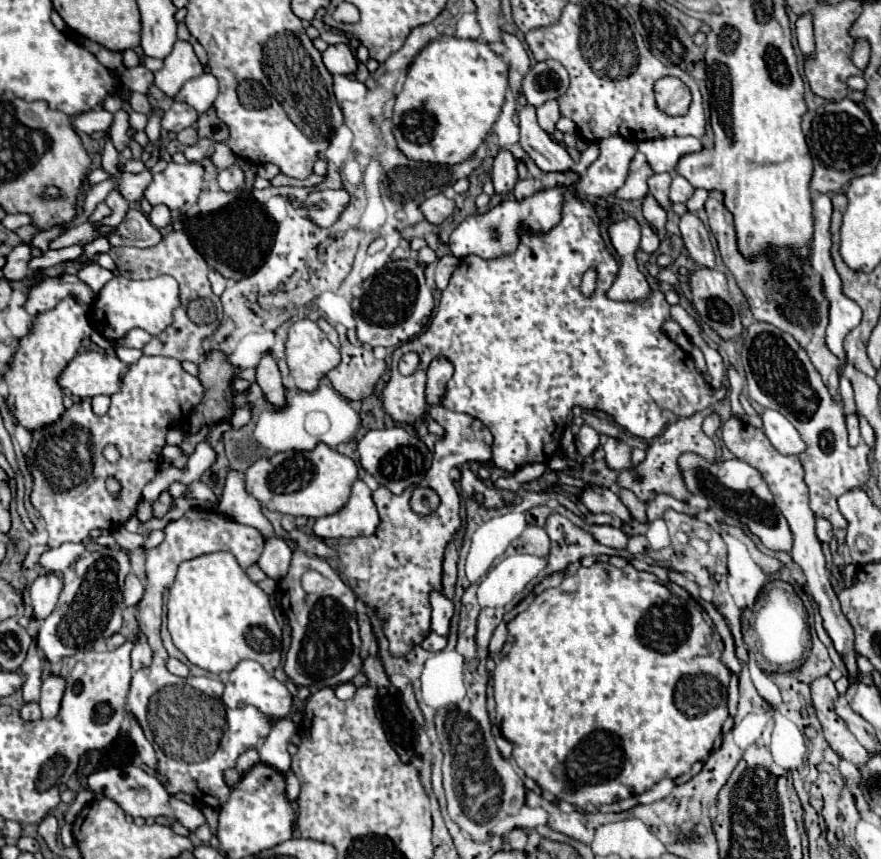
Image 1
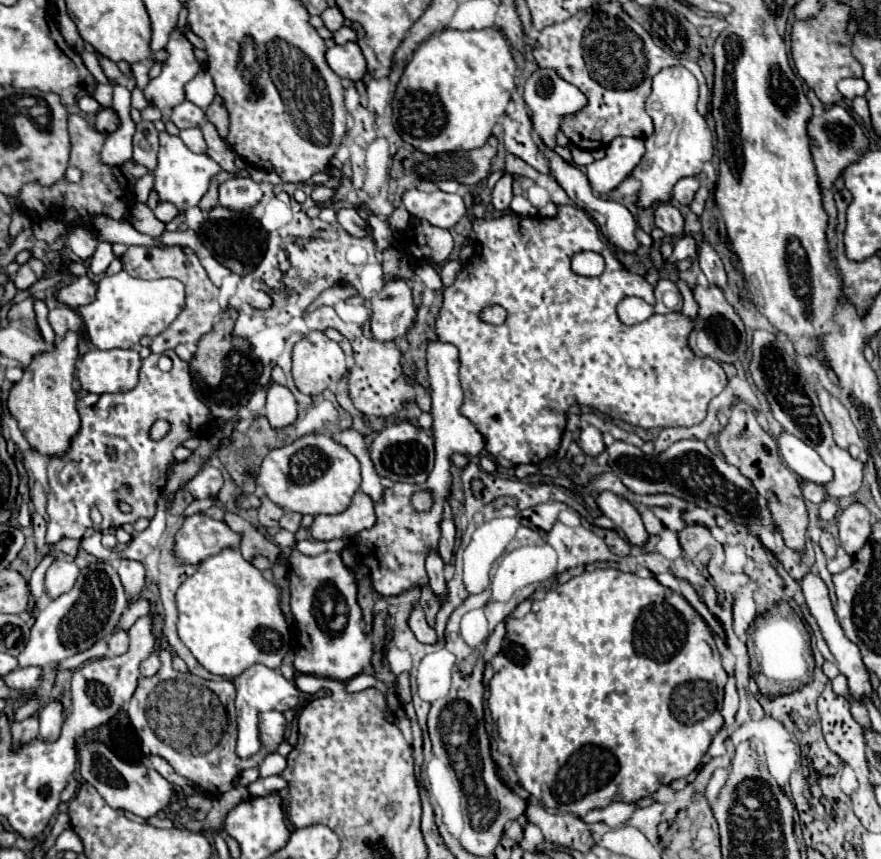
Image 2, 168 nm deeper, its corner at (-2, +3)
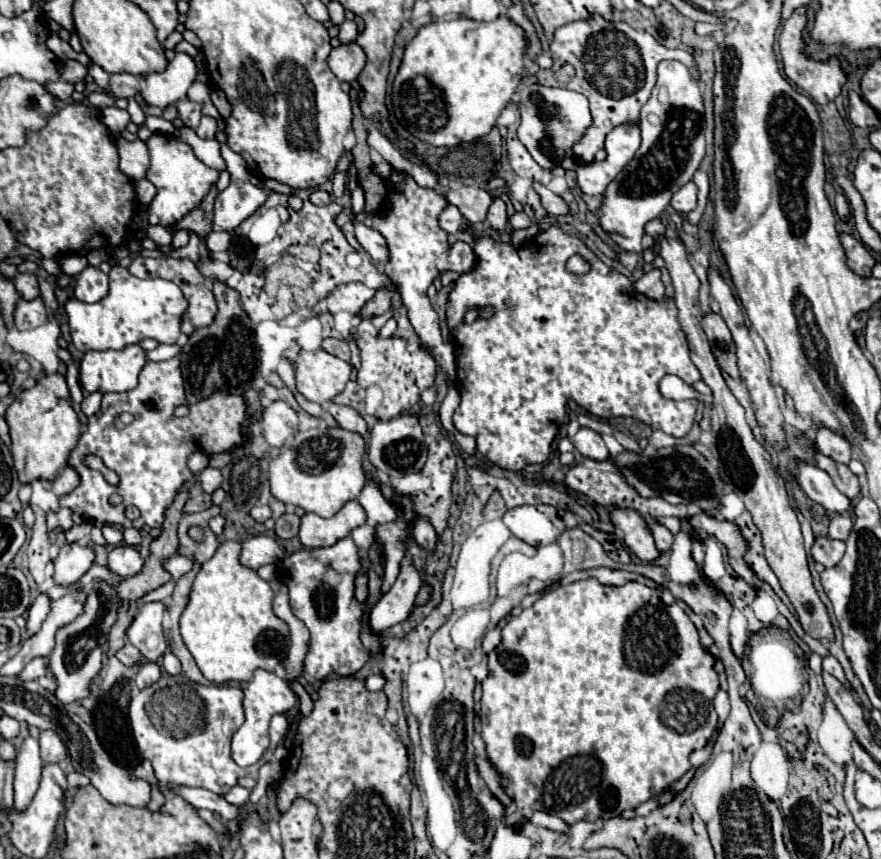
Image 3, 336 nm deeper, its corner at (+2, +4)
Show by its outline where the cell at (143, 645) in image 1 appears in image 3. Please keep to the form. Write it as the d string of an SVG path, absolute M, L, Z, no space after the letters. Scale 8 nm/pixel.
M144 663L142 667L140 667L140 671L138 671L138 675L136 675L136 685L140 687L140 689L144 689L144 687L148 687L148 685L152 685L152 683L156 683L160 679L160 667L156 665L156 663Z

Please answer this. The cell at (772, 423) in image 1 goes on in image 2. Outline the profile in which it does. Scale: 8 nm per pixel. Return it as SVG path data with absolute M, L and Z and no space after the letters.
M782 432L776 438L776 442L778 442L778 450L786 466L794 470L804 482L824 486L832 480L832 468L826 466L822 458L816 454L816 450L806 446L802 440L798 440L796 436L788 432Z

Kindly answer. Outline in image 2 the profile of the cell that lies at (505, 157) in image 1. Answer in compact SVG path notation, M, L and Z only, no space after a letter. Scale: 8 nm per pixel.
M504 174L492 190L492 206L498 212L506 212L510 206L510 200L512 200L512 176Z

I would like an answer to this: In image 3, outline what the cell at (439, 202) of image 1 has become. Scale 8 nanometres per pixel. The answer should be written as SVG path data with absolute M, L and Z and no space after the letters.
M448 205L442 213L440 213L440 219L438 219L440 227L448 233L456 233L460 229L460 223L462 223L462 213L458 211L456 205Z

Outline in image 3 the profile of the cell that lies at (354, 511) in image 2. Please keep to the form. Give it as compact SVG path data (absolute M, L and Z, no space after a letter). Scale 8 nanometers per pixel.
M348 501L334 517L324 519L316 513L306 513L300 523L300 541L306 547L328 547L350 535L352 529L366 523L366 511L358 501Z

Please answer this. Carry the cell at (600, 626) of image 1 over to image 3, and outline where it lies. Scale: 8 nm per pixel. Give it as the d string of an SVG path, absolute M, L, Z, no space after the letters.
M588 577L584 581L574 581L570 585L562 585L558 587L556 591L548 593L548 595L542 595L532 607L524 609L518 617L512 617L504 629L502 629L502 643L500 643L500 649L494 649L490 655L488 655L488 677L482 681L482 698L481 698L481 710L480 719L482 719L482 731L481 737L486 741L486 751L488 751L488 759L492 761L492 765L498 769L498 773L508 779L510 783L510 789L512 789L512 799L516 803L516 813L512 817L508 817L508 823L518 823L520 819L530 819L534 811L546 811L546 813L552 813L552 815L558 815L560 819L564 819L568 825L574 825L576 821L596 821L596 819L610 819L610 817L618 817L624 809L636 809L640 803L648 801L650 797L666 791L674 781L678 781L688 769L690 769L690 753L696 751L696 749L702 749L708 739L712 737L712 733L716 731L718 727L718 715L714 711L714 695L718 691L718 673L714 671L714 657L710 651L706 651L702 645L700 645L700 637L698 637L698 629L694 627L694 623L690 621L690 617L678 607L678 603L672 603L672 605L666 605L662 599L662 591L660 589L650 589L648 585L644 583L638 583L638 581L628 581L620 587L612 587L612 585L602 585L598 579L594 577Z

